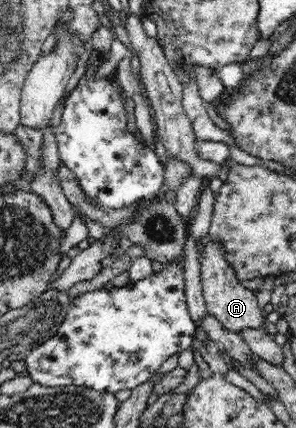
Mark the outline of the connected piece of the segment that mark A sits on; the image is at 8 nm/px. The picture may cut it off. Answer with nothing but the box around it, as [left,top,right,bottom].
[200,241,266,335]

